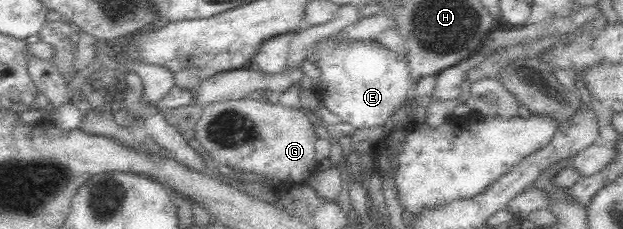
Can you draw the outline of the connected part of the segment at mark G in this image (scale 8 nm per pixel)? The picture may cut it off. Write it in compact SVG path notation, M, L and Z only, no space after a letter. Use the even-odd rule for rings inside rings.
M268 98L226 99L202 104L202 112L196 123L194 138L201 148L213 157L217 165L230 166L244 172L291 179L303 179L314 173L315 163L315 117L301 108L289 108Z

